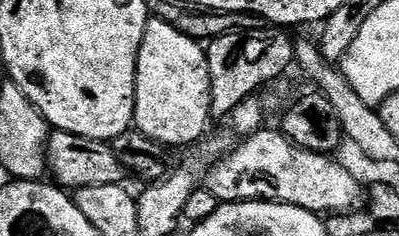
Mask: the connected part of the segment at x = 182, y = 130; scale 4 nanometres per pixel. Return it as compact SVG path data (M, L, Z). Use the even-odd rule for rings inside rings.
M149 16L136 60L134 128L160 145L192 145L207 131L211 117L212 88L205 46L162 18Z

